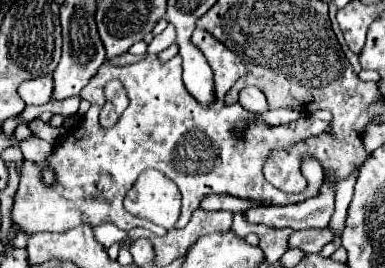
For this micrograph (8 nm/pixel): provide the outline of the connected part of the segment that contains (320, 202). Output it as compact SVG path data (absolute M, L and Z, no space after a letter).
M324 183L318 197L286 207L254 207L246 211L246 219L250 223L264 223L274 229L322 229L330 223L330 217L334 213L334 191L336 189L332 189L330 183Z

